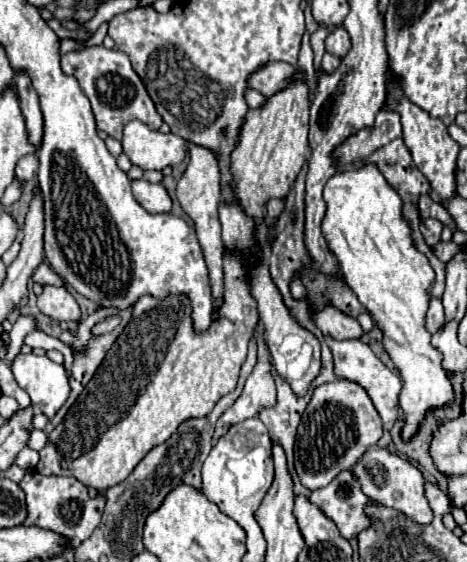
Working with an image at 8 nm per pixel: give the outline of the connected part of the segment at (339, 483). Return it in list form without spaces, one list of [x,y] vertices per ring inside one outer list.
[[[350,469],[342,471],[330,485],[312,491],[308,499],[336,523],[346,539],[356,537],[370,523],[364,515],[364,507],[372,501],[360,491],[360,483],[352,479]]]

